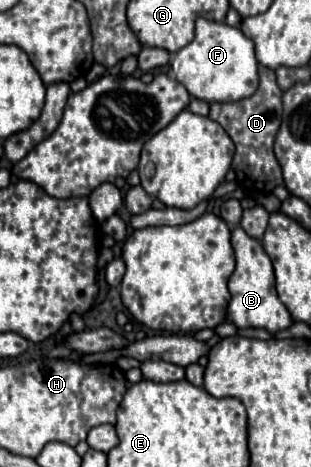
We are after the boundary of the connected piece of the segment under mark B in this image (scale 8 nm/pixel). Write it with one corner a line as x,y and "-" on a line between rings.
235,227
235,229
231,229
231,245
235,251
237,269
233,271
233,275
229,279
231,301
227,305
225,321
233,323
239,329
261,327
271,333
279,333
283,329
289,329
295,321
293,321
293,317
289,317
289,311
285,309
285,305
277,299
273,265
271,265
271,259
267,257
267,253
263,251
261,243
257,239
249,237
241,227

